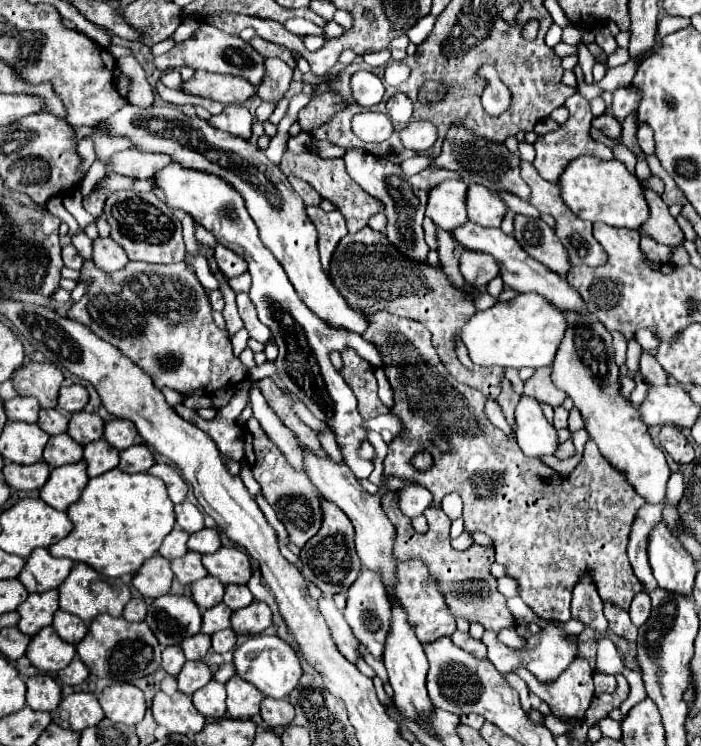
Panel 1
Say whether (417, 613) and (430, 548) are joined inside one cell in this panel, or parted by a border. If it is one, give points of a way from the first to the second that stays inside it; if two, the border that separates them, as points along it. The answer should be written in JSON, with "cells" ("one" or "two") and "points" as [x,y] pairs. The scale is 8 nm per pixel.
{"cells":"two","points":[[398,561],[405,562],[411,559],[418,559],[427,566],[432,580],[436,583],[436,588],[444,597],[449,613],[456,620]]}

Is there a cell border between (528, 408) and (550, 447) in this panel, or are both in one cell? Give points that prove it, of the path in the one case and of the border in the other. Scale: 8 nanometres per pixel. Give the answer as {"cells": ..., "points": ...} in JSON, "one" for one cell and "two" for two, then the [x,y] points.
{"cells":"one","points":[[538,427]]}

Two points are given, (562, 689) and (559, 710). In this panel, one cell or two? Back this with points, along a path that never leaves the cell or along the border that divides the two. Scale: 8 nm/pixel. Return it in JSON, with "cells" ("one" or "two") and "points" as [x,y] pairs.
{"cells":"one","points":[[560,700]]}

